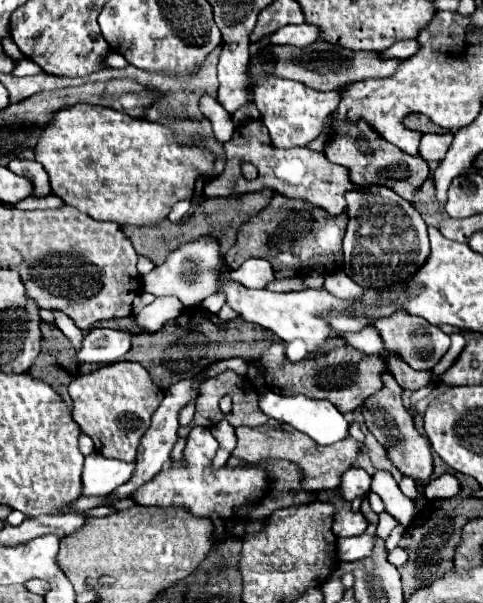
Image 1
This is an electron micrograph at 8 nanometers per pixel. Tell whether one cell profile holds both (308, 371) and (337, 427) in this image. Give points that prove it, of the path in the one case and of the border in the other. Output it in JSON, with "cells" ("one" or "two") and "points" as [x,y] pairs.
{"cells":"two","points":[[264,387],[282,396],[304,395],[314,400],[328,400],[343,415],[348,416]]}

